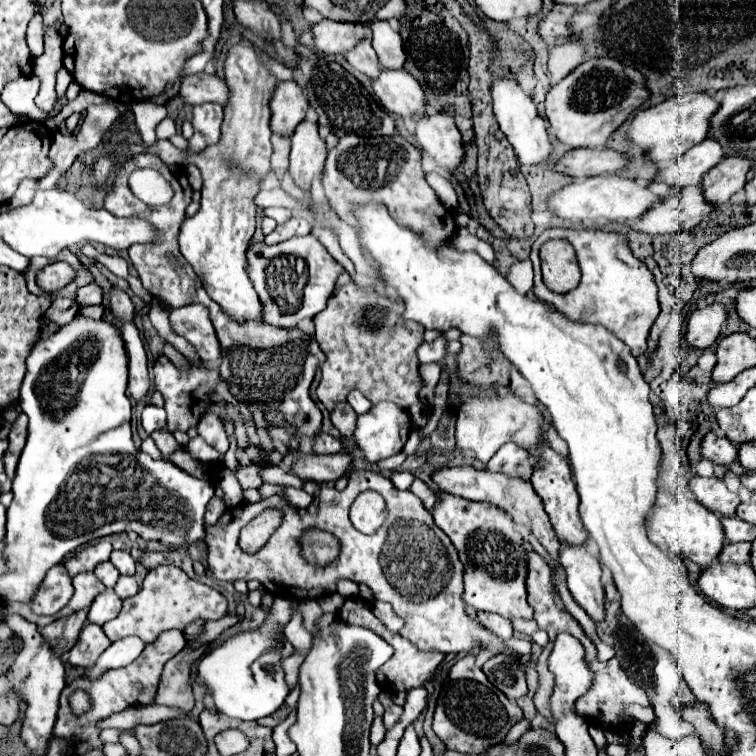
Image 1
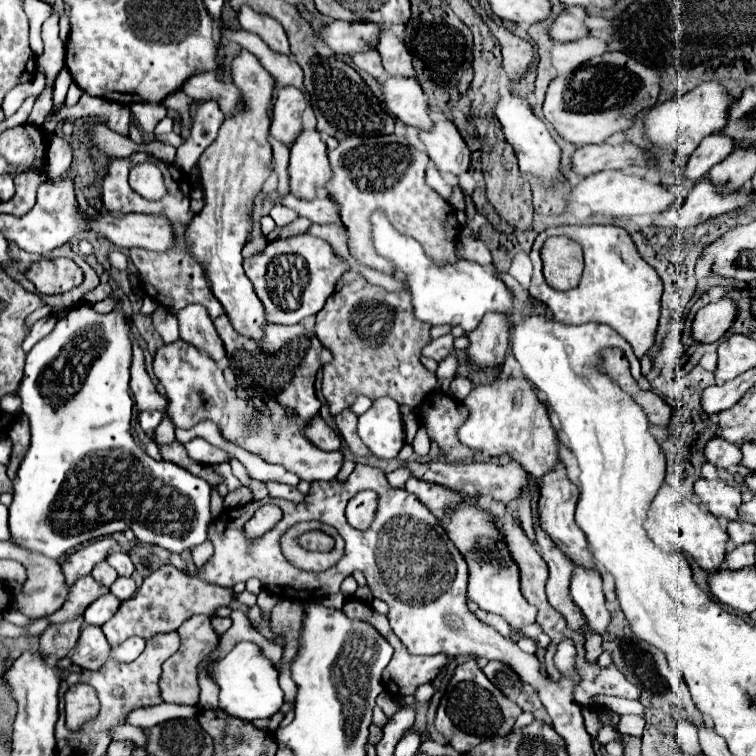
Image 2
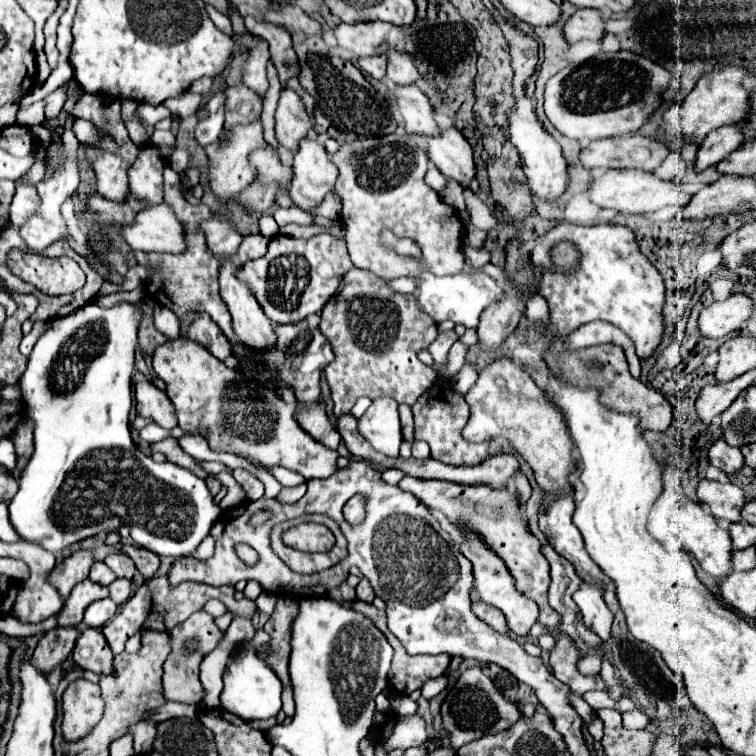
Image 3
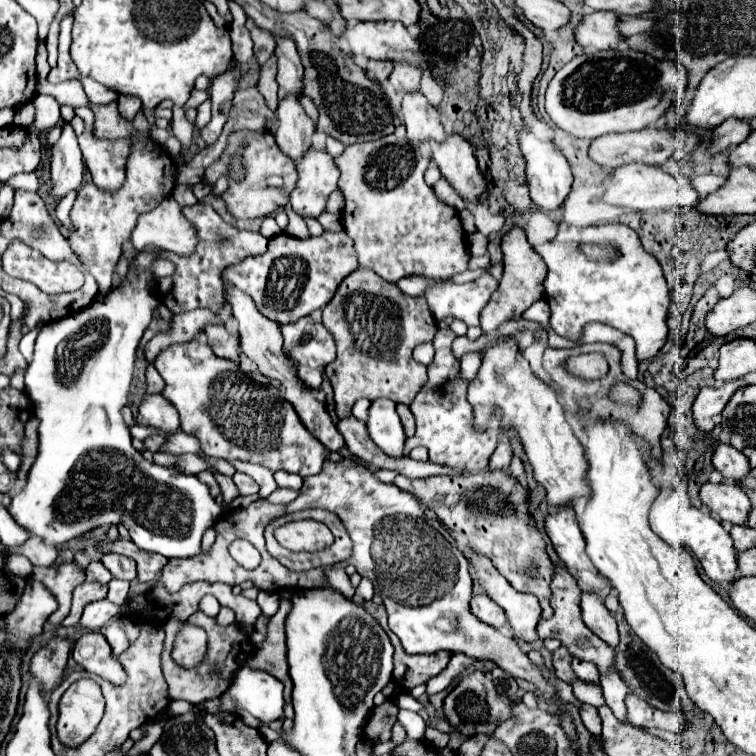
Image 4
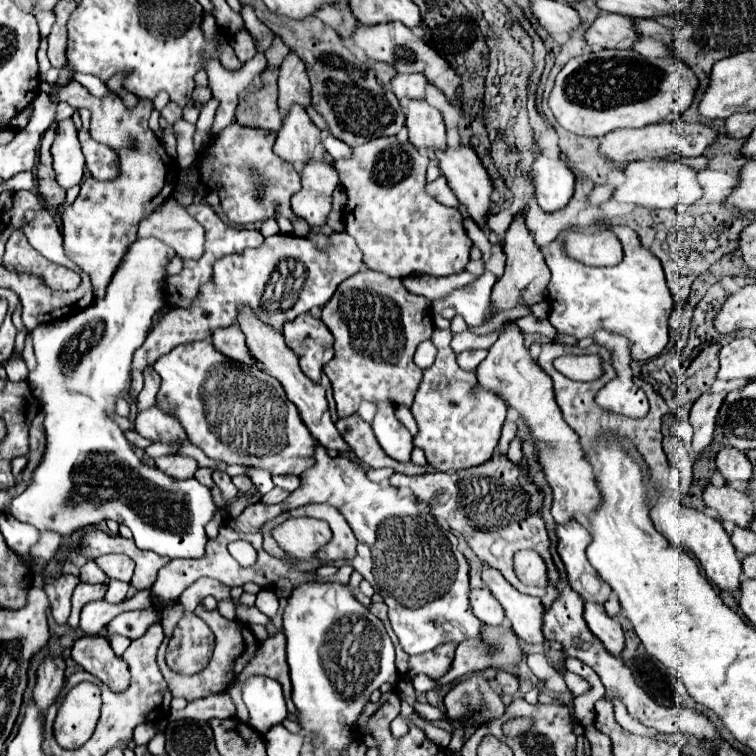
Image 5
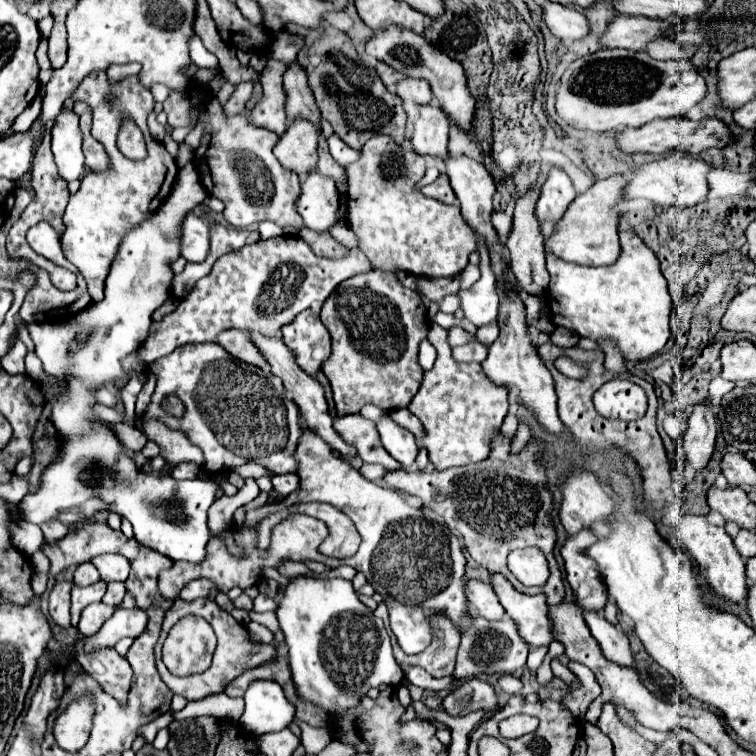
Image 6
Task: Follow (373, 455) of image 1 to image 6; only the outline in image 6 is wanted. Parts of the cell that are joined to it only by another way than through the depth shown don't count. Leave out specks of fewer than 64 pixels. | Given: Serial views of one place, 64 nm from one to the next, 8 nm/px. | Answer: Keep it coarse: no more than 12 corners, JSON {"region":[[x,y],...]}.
{"region":[[390,410],[376,422],[382,446],[404,468],[412,466],[418,444],[396,424]]}

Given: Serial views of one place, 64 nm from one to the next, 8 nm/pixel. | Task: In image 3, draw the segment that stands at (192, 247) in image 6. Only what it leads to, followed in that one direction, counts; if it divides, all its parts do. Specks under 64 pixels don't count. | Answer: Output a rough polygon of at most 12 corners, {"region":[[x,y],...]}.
{"region":[[166,204],[138,212],[118,234],[132,250],[184,252]]}

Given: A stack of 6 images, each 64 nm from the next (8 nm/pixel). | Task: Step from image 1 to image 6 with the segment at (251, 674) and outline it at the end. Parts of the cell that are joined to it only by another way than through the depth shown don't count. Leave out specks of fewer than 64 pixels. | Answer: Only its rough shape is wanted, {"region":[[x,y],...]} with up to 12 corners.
{"region":[[254,680],[240,724],[258,734],[286,728],[294,706],[282,686]]}

